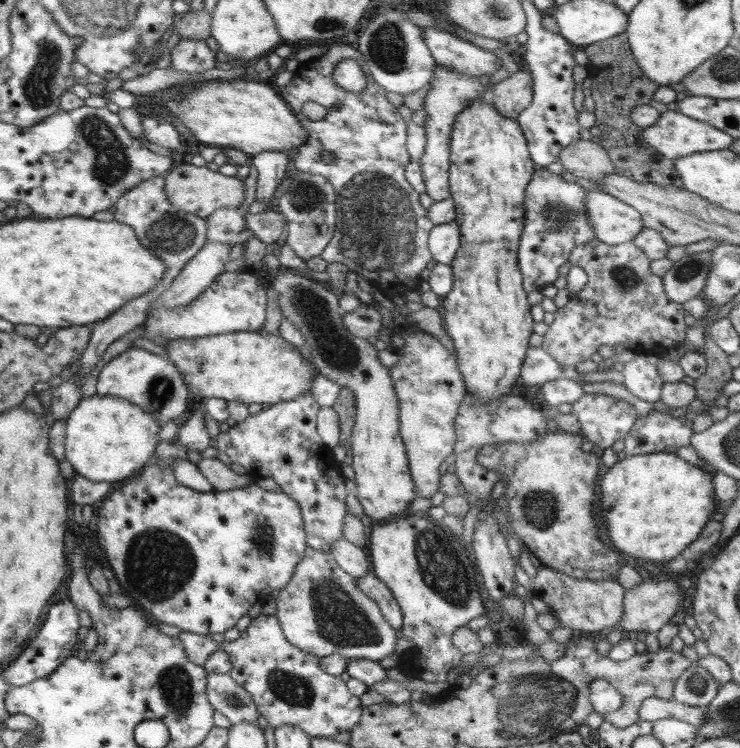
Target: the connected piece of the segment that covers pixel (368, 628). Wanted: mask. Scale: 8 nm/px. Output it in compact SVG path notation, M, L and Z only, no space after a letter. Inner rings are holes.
M308 546L290 583L279 591L276 616L286 639L302 651L321 657L331 654L349 659L374 660L388 658L398 639L374 602L356 585L355 578L338 567L334 556Z

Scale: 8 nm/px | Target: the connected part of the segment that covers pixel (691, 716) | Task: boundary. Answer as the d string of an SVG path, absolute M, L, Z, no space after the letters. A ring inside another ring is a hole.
M656 696L648 697L642 701L639 709L640 722L644 720L675 719L691 724L696 728L703 722L704 707L691 707L674 698L664 700Z

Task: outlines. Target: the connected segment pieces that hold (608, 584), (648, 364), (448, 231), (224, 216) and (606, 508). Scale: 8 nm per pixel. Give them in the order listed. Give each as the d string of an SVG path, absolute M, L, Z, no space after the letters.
M541 566L532 580L534 594L556 612L563 626L584 632L613 630L622 617L626 589L618 581L579 580L554 568Z
M640 354L621 366L624 386L634 396L653 403L661 400L664 383L658 372L658 359L656 355Z
M454 222L433 225L428 248L434 263L452 264L456 251L460 250L460 232Z
M216 209L206 220L206 242L233 246L246 242L254 234L247 228L245 215L239 209Z
M662 451L662 452L653 452L651 454L638 454L636 456L628 455L625 460L620 460L600 480L600 508L596 508L596 512L600 512L600 516L606 520L606 534L610 536L610 542L616 550L620 550L620 554L624 556L634 556L634 558L643 558L644 560L650 560L650 562L660 565L671 561L673 558L676 558L678 554L682 554L682 551L686 550L686 547L690 546L690 543L698 539L698 535L702 532L704 525L710 520L709 517L712 513L717 512L716 510L716 498L715 491L713 490L714 486L711 482L712 476L702 471L698 466L693 466L688 462L679 458L674 451Z

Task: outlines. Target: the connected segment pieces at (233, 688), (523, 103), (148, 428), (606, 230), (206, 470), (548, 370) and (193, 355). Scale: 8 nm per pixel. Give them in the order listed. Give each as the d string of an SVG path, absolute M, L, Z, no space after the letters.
M208 672L206 696L211 706L226 716L231 724L258 723L256 703L250 692L238 686L230 674Z
M521 67L508 78L494 84L490 104L502 116L516 120L518 115L531 104L532 86L532 74Z
M100 394L83 398L78 401L70 416L66 419L66 431L64 436L65 459L70 462L76 475L81 475L93 482L105 481L115 483L125 481L130 476L140 472L148 459L156 451L159 443L158 432L160 422L144 412L136 404L118 397L105 396Z
M586 190L586 212L595 239L610 246L633 241L644 228L635 208L602 191Z
M206 458L197 464L202 475L213 486L214 491L230 491L248 486L257 480L246 474L236 474L234 470L218 459Z
M528 347L520 376L527 385L542 386L563 376L562 366L542 347Z
M263 331L229 332L193 339L170 339L166 358L181 373L193 398L222 398L244 404L276 404L294 400L310 391L318 372L314 364L304 360L300 351L278 335Z

